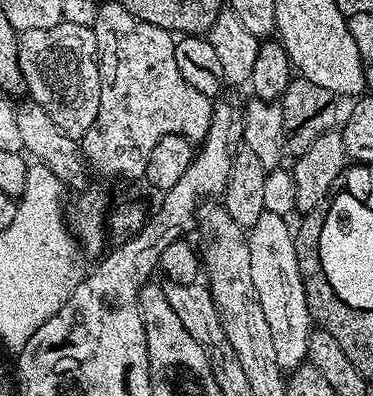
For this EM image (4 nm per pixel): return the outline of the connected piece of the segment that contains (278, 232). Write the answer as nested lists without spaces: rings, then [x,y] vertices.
[[[265,211],[248,234],[248,243],[255,295],[258,300],[261,299],[260,310],[267,314],[267,323],[272,329],[274,362],[277,367],[279,365],[291,371],[298,368],[305,357],[313,317],[301,280],[291,227],[289,229],[286,222],[288,220],[284,216]]]

